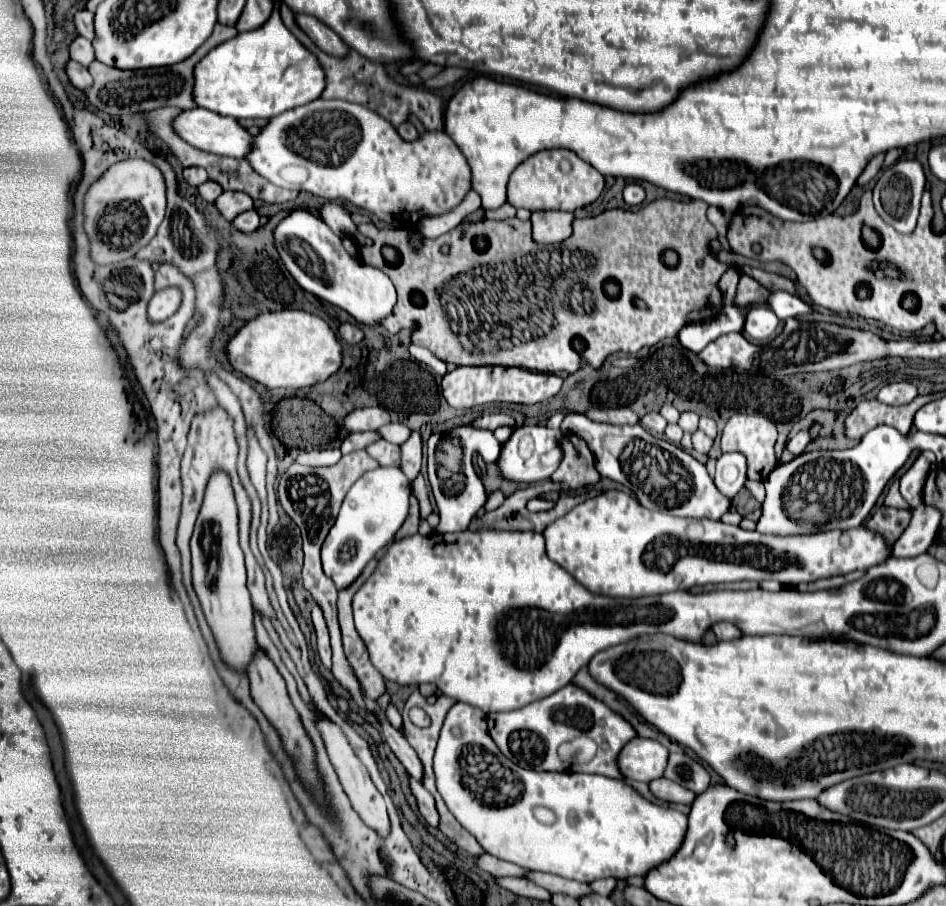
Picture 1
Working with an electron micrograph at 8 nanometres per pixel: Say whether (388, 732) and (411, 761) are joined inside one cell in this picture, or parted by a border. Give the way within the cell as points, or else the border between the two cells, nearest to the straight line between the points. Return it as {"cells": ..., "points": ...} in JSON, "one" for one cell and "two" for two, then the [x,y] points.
{"cells":"one","points":[[401,743]]}

